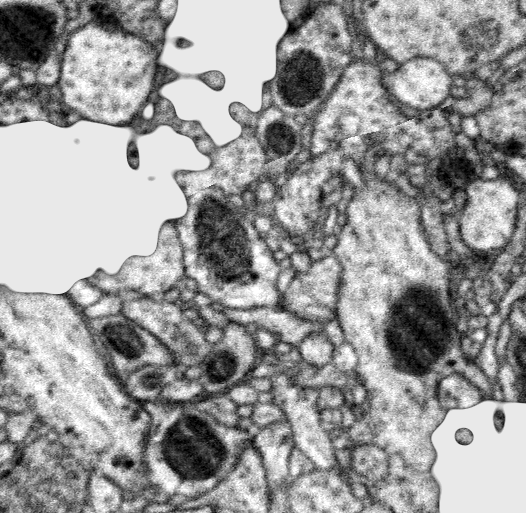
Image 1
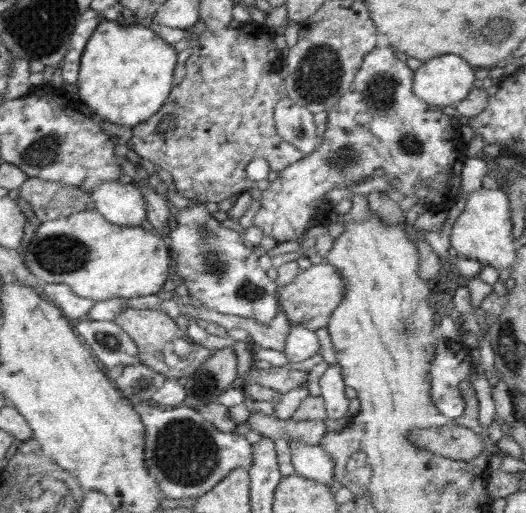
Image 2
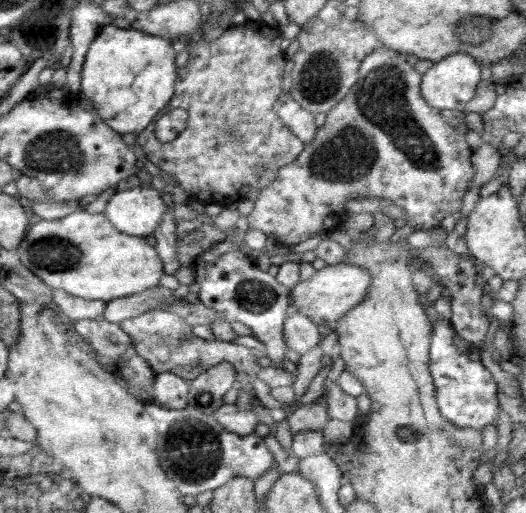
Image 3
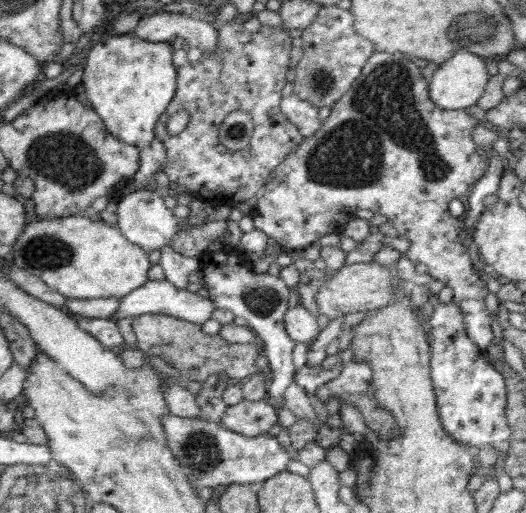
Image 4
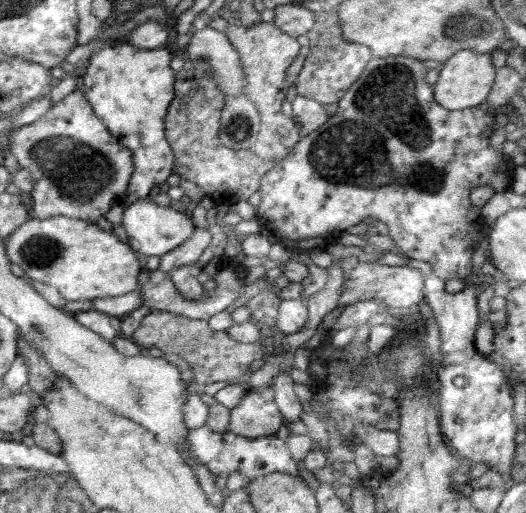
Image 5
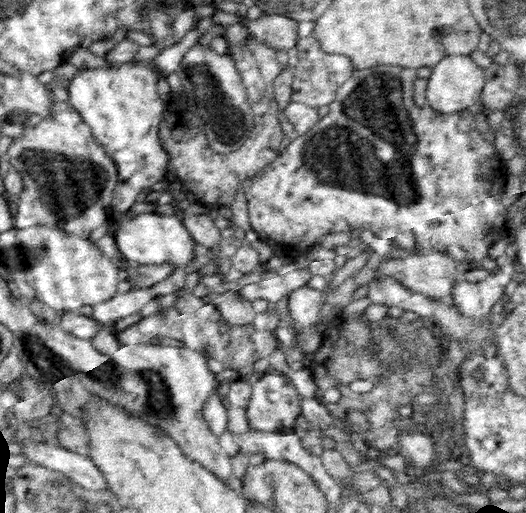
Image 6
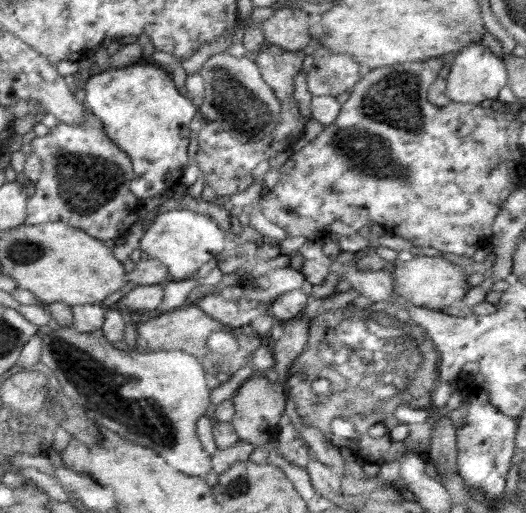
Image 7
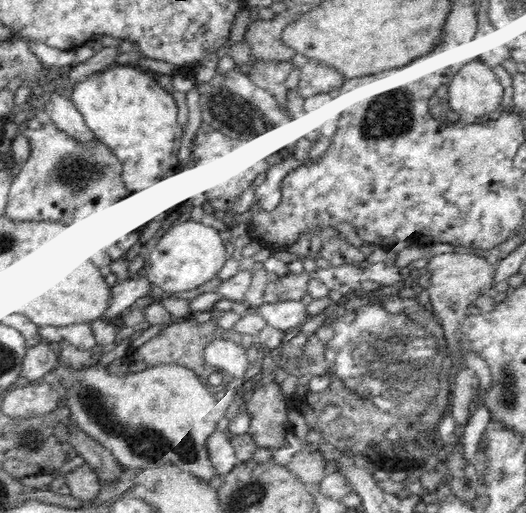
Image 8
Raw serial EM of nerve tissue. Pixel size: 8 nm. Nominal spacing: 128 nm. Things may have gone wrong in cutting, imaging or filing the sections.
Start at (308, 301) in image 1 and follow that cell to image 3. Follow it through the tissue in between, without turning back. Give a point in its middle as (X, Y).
(336, 289)

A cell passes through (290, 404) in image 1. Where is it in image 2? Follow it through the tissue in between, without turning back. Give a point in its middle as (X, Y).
(311, 462)

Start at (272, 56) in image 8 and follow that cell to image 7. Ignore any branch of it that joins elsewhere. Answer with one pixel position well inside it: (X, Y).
(288, 28)

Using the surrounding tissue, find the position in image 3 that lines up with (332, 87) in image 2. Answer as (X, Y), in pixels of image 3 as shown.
(332, 87)

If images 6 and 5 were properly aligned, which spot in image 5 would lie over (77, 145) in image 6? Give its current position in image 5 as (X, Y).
(92, 139)

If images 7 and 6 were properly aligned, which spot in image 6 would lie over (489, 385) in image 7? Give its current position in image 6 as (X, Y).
(504, 379)

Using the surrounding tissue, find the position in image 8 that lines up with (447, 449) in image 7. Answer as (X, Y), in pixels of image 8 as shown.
(463, 457)

